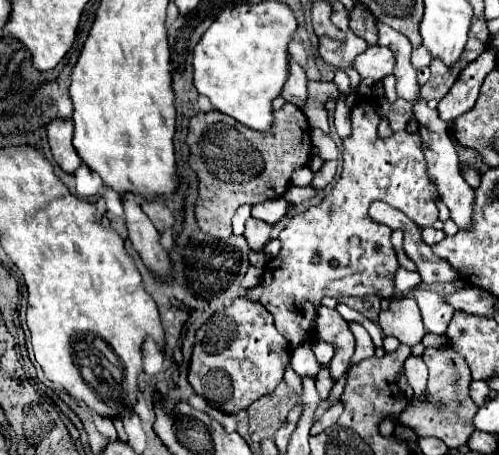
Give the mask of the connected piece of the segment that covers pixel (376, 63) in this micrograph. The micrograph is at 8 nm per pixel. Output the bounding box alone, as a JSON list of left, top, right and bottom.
[353,46,395,80]

